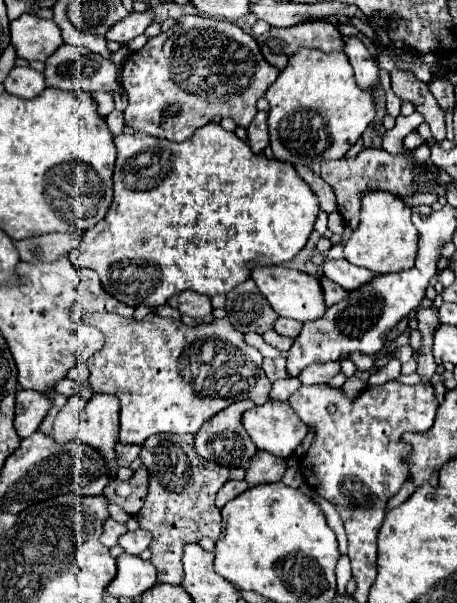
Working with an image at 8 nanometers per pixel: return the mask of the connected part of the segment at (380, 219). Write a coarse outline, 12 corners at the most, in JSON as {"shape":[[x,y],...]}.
{"shape":[[387,192],[361,200],[345,260],[373,274],[415,264],[411,208]]}

